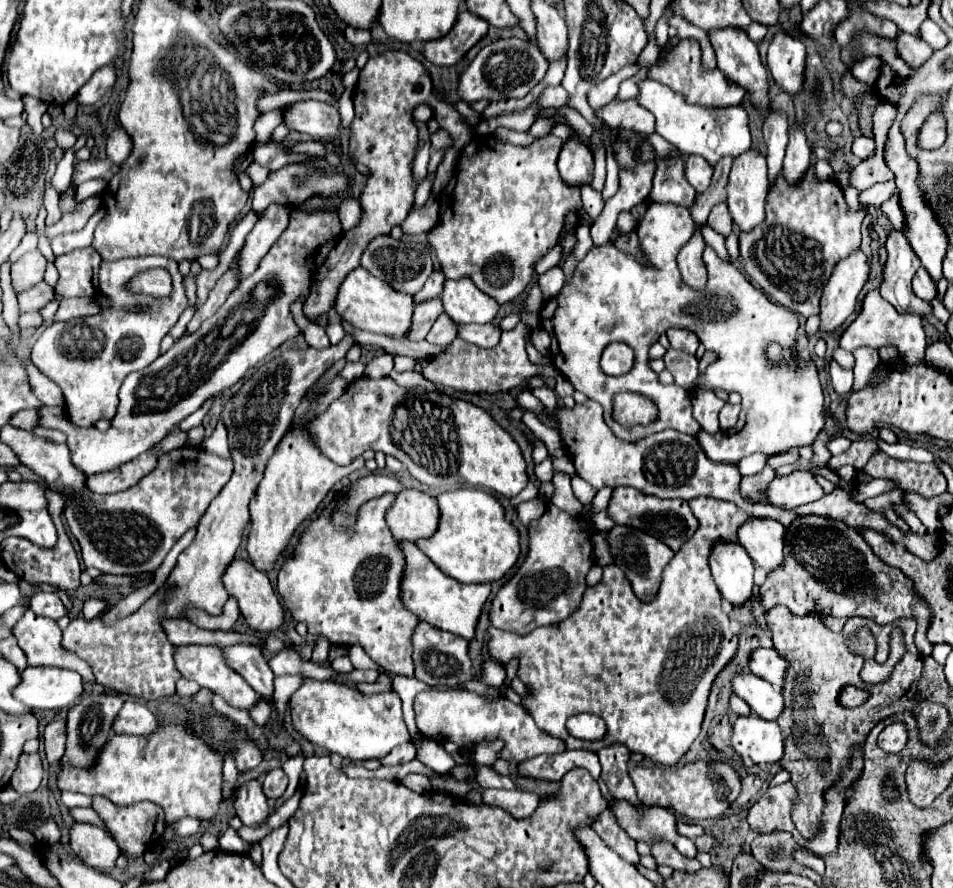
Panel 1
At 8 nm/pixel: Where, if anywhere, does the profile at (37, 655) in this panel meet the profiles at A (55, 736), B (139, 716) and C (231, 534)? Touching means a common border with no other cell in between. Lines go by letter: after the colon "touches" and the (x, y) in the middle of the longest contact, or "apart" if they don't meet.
A: apart
B: apart
C: touches (77, 656)

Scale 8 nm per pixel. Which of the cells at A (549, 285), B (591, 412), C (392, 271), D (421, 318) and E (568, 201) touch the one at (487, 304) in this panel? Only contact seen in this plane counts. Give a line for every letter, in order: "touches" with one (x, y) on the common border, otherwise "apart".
A: apart
B: apart
C: apart
D: touches (442, 304)
E: touches (476, 287)

